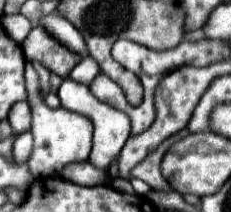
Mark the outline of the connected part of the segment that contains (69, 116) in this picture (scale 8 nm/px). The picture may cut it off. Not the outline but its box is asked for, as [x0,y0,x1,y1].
[26,63,92,177]

